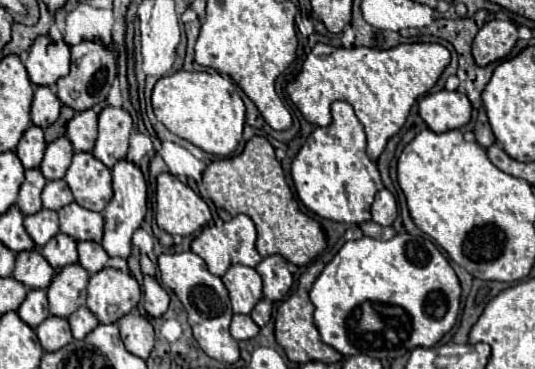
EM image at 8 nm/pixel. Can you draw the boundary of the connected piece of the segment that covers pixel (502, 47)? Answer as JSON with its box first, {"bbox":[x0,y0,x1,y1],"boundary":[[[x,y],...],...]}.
{"bbox":[472,20,518,66],"boundary":[[[490,20],[486,22],[472,44],[472,56],[478,66],[486,66],[490,62],[502,60],[510,54],[518,40],[518,30],[512,22],[506,20]]]}

